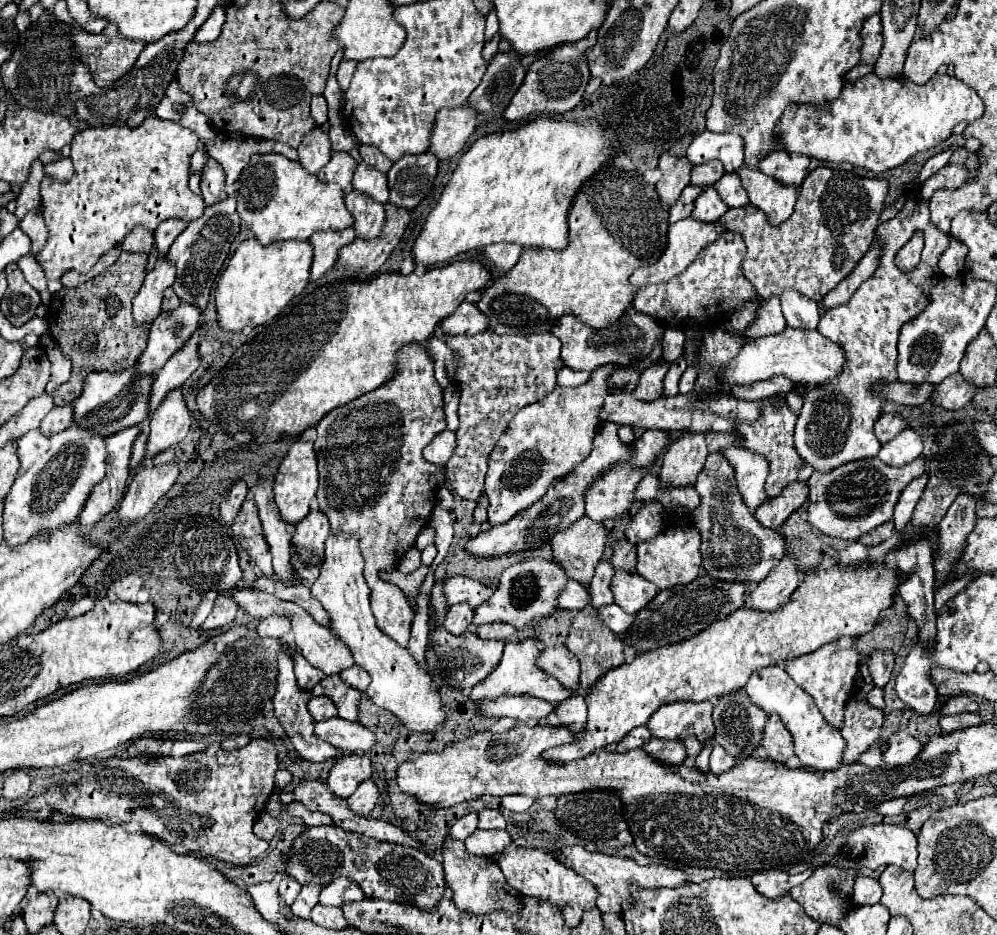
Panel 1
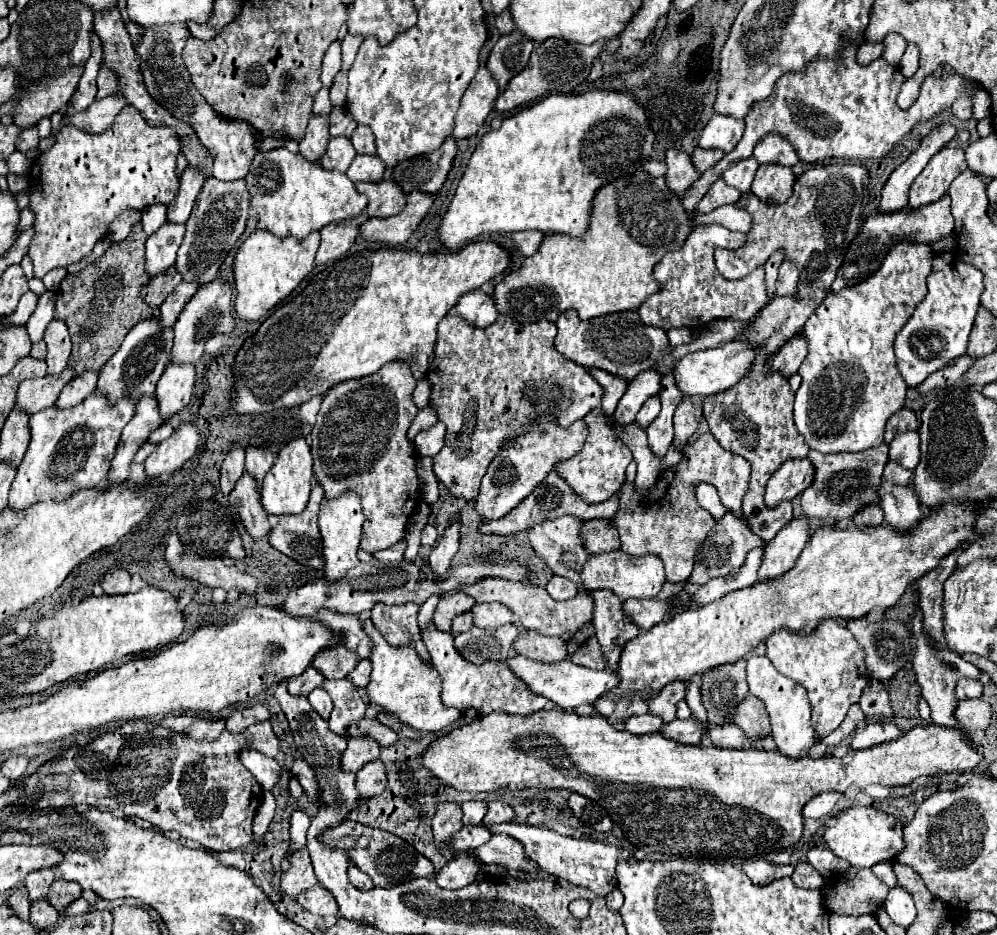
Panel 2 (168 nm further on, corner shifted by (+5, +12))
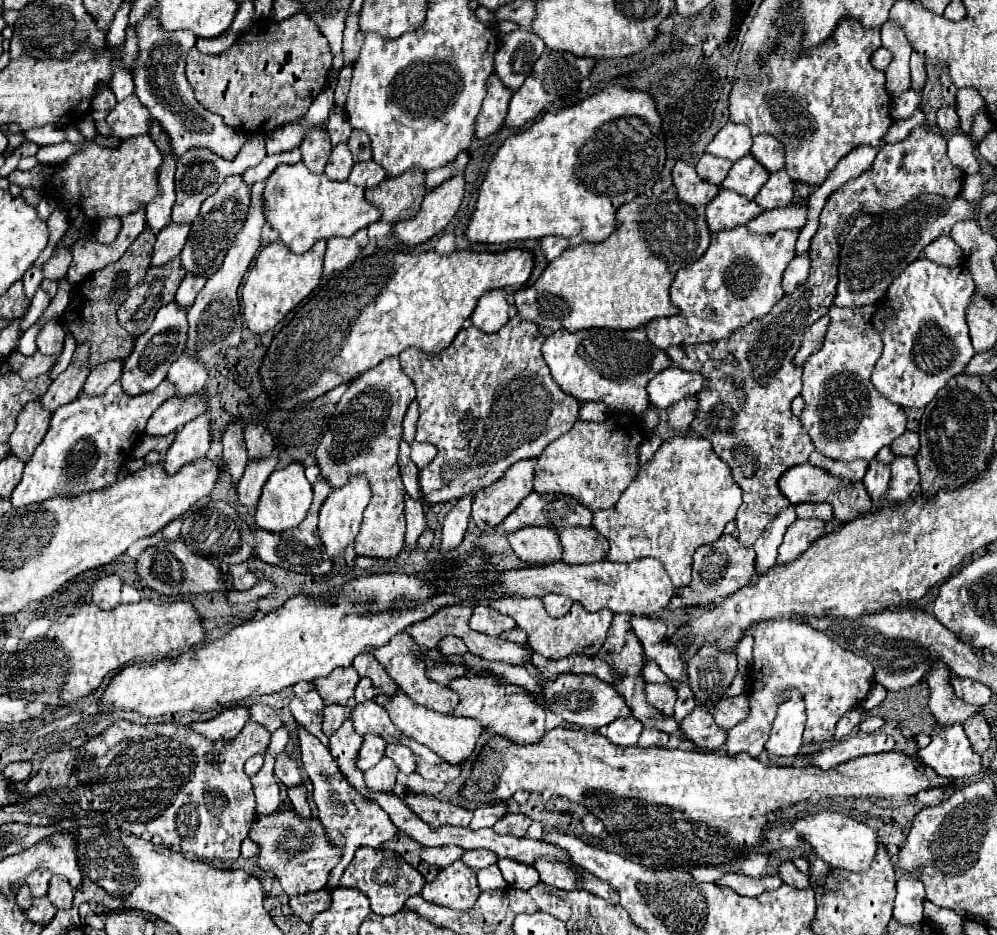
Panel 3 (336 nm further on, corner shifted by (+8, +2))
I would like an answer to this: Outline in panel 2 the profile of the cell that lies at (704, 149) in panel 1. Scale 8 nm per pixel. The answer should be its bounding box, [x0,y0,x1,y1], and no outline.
[698,114,744,152]

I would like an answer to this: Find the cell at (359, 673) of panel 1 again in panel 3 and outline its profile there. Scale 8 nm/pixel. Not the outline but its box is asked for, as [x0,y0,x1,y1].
[355,678,375,702]

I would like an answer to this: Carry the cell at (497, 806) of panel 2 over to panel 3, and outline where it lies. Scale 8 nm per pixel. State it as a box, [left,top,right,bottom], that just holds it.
[493,814,531,836]

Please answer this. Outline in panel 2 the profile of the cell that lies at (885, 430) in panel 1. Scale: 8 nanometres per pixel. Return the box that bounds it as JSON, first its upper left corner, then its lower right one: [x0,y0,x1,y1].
[884,408,918,444]

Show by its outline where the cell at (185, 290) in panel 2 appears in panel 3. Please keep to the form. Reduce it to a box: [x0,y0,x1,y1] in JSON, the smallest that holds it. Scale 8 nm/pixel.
[175,274,207,308]

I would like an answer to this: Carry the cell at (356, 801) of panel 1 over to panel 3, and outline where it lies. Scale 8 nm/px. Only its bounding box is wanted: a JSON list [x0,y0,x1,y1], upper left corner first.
[365,758,399,790]

